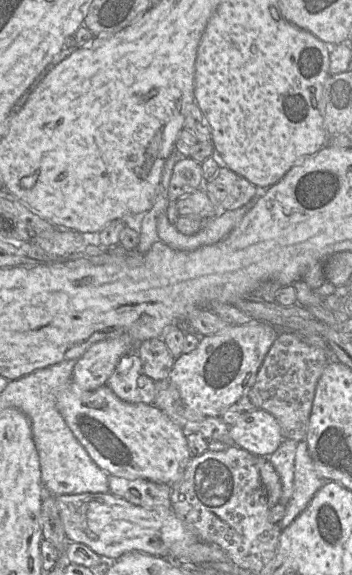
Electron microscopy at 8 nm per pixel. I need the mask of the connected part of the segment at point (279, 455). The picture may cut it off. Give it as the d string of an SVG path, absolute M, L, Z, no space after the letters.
M284 439L278 449L267 460L274 467L282 483L282 496L279 502L288 505L294 488L294 463L297 443Z

